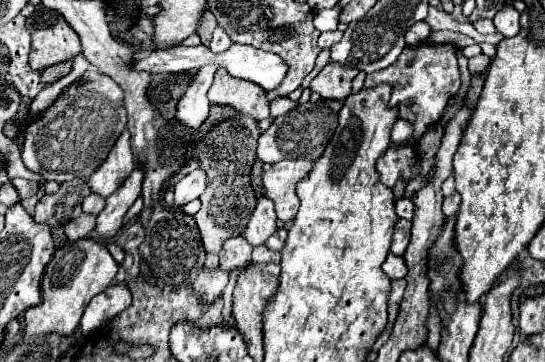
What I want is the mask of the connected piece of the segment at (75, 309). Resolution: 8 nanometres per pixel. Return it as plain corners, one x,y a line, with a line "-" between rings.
86,237
58,247
54,257
46,265
42,277
42,303
24,313
26,329
22,331
22,339
42,337
52,331
70,337
76,331
80,317
86,305
90,303
90,299
112,283
116,271
118,271
118,263
114,261
114,257
110,255
110,251
102,241

